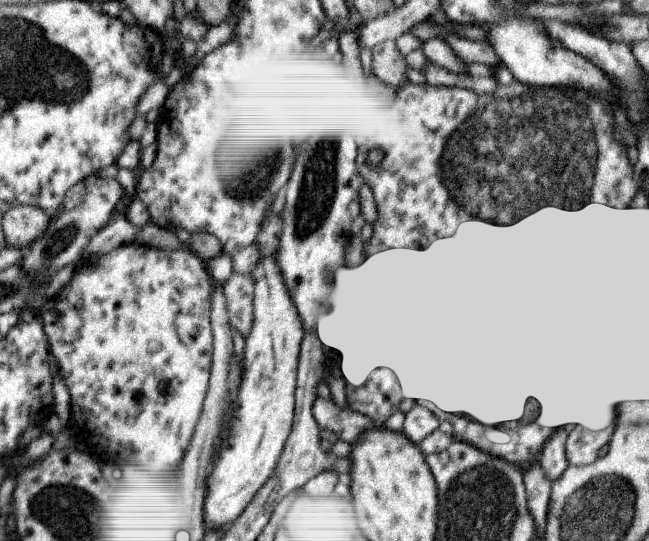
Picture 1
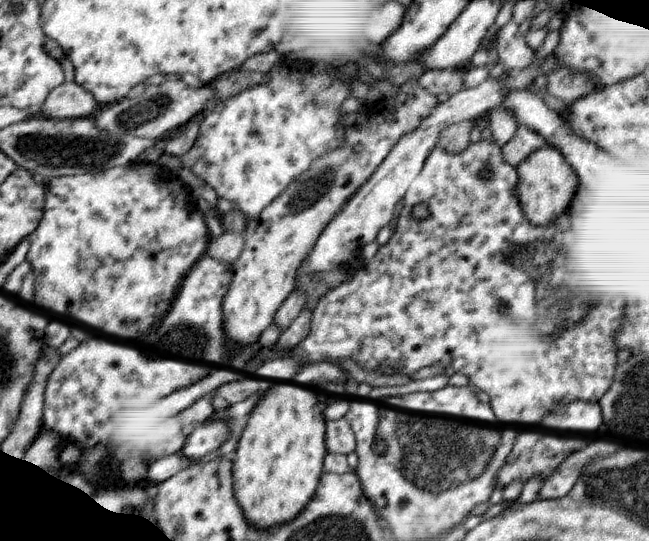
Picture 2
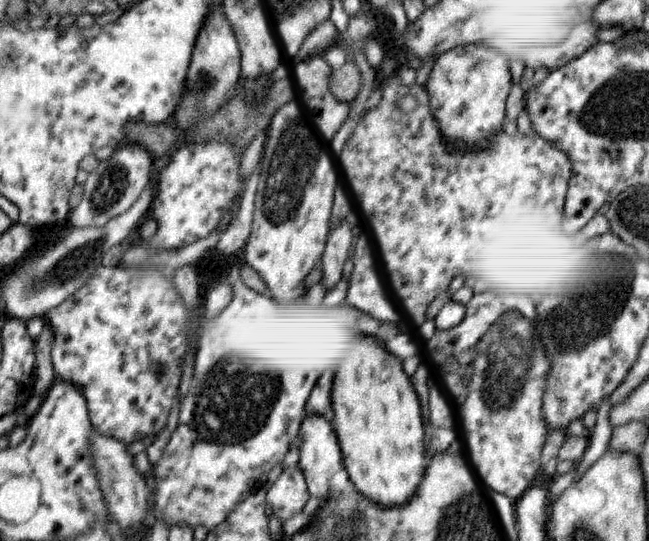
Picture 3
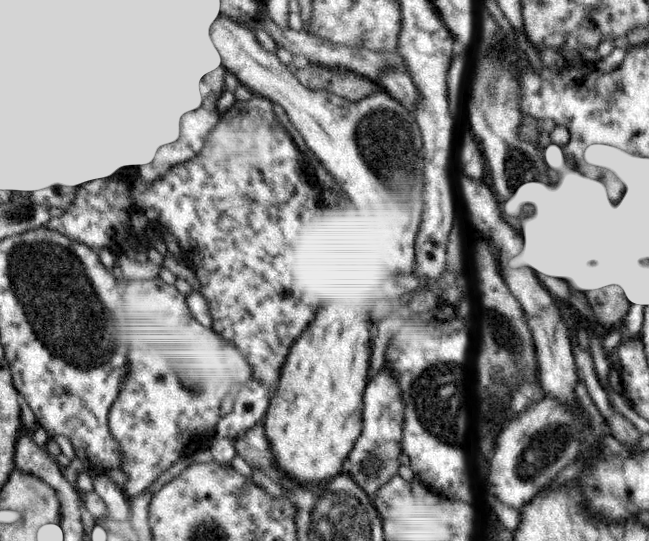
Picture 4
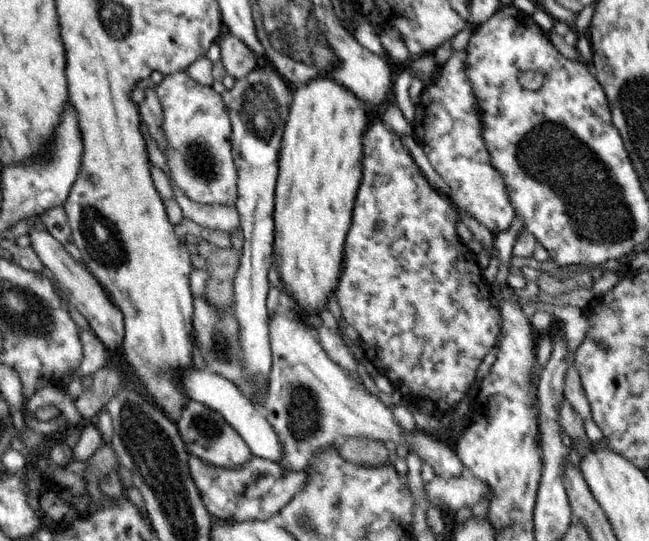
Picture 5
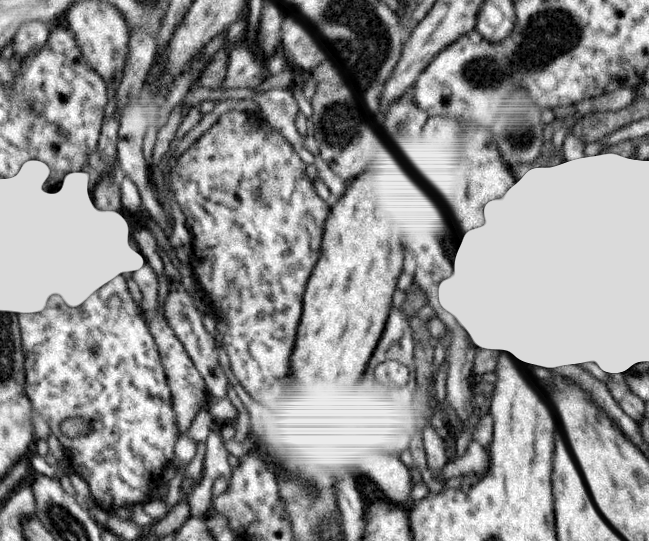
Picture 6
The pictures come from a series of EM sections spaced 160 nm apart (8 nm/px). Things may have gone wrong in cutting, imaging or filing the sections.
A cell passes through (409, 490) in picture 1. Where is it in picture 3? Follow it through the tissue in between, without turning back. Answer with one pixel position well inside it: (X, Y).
(382, 434)

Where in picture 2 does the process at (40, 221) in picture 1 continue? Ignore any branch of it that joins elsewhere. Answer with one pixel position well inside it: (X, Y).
(70, 101)

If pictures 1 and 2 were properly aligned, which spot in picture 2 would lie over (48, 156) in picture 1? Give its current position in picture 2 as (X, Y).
(136, 46)

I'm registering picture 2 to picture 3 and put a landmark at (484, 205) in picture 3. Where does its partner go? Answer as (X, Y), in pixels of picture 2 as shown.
(504, 308)

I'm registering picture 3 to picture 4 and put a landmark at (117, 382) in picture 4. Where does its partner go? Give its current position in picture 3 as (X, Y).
(525, 388)

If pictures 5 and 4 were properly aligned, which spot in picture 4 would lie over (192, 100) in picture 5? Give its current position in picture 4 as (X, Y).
(451, 464)

